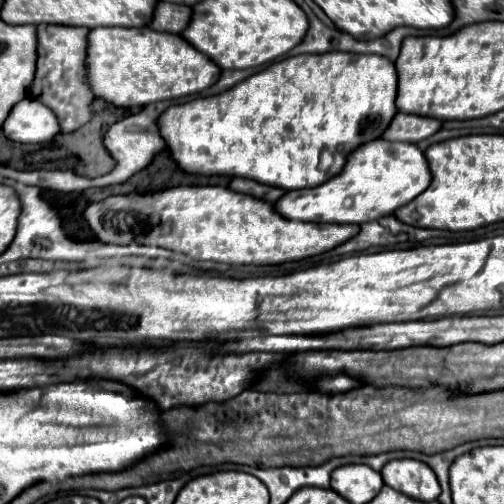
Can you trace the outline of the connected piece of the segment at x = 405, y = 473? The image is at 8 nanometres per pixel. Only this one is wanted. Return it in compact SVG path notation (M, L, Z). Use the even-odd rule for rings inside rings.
M394 459L380 471L384 483L416 501L432 501L440 495L440 485L434 471L416 459Z

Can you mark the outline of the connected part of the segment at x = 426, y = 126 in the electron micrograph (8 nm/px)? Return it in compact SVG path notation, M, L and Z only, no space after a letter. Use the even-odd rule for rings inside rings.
M398 113L382 137L388 141L418 143L418 141L434 135L440 129L440 125L442 125L442 121L436 121L434 117Z

